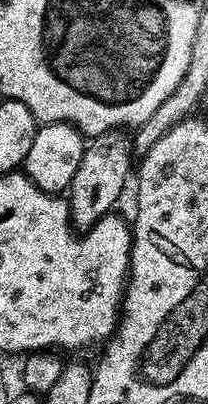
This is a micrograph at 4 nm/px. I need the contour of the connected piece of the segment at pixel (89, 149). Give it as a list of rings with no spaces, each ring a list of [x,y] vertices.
[[[123,130],[106,132],[100,136],[90,137],[83,149],[81,166],[77,166],[77,174],[73,174],[73,182],[69,189],[69,207],[80,229],[86,230],[108,215],[111,208],[119,200],[123,187],[127,184],[127,175],[132,175],[131,144],[127,141],[128,133]]]

